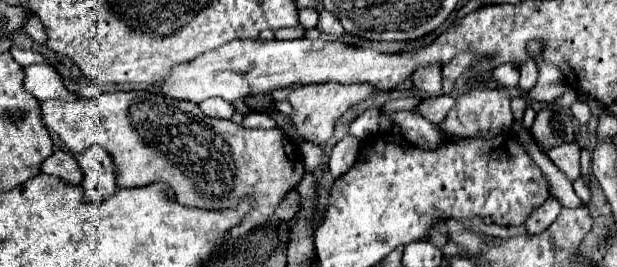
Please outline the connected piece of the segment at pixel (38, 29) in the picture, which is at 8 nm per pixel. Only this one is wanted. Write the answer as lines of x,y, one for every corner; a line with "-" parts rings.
28,16
28,18
24,20
22,30
24,30
28,36
32,36
32,38
34,38
38,44
44,44
44,42
46,42
44,28
42,28
42,24
36,20
36,16

